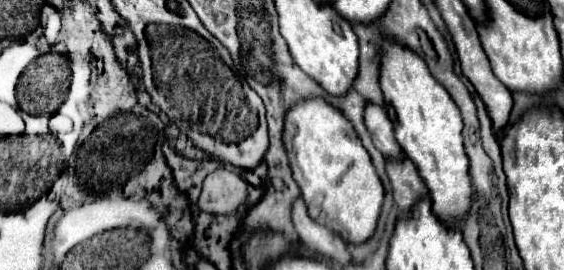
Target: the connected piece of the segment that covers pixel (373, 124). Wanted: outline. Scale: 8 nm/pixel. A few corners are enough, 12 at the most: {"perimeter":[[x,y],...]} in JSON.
{"perimeter":[[366,104],[366,128],[386,158],[402,158],[384,108]]}

